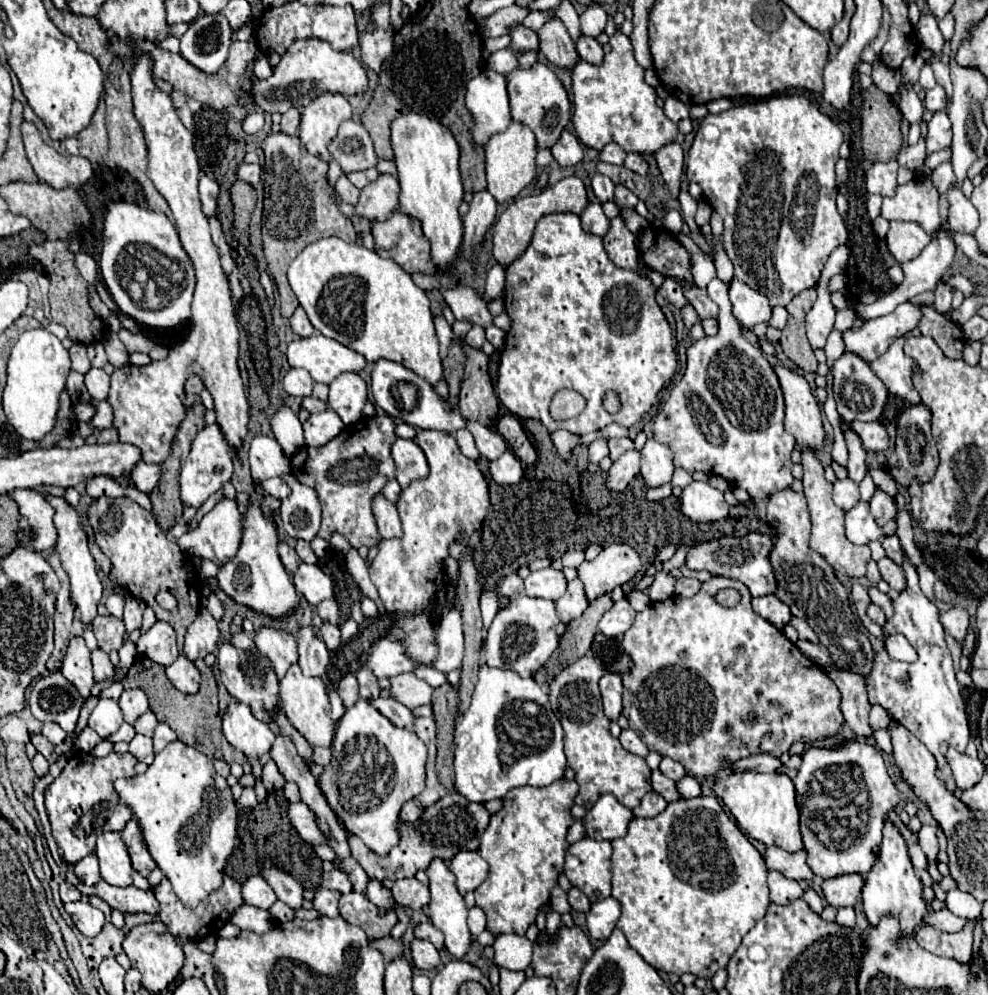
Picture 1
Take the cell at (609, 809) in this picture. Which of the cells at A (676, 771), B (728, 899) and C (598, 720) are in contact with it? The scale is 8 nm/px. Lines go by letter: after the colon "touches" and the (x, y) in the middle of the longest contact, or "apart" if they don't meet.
A: apart
B: touches (626, 831)
C: touches (614, 797)

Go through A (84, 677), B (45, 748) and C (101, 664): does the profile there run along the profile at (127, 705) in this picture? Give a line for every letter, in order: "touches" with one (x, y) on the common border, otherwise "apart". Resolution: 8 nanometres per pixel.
A: apart
B: apart
C: apart

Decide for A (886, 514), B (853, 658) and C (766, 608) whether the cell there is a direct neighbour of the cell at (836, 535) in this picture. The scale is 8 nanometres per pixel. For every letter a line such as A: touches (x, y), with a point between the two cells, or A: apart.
A: apart
B: touches (809, 537)
C: apart

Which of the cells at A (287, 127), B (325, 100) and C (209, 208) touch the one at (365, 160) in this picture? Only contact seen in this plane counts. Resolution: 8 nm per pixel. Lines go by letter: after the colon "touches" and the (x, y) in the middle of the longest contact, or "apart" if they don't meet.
A: apart
B: touches (333, 137)
C: apart

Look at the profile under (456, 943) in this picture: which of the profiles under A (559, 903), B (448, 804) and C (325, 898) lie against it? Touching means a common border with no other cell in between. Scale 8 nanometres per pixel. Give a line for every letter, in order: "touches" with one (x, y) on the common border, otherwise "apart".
A: apart
B: touches (432, 860)
C: apart

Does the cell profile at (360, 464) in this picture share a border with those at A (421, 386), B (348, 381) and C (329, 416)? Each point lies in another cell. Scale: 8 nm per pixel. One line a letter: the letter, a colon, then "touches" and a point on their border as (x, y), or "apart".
A: touches (391, 417)
B: touches (355, 423)
C: touches (326, 442)

